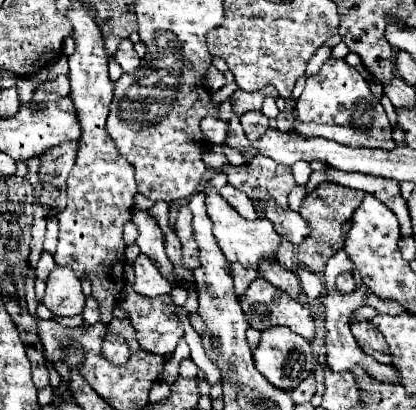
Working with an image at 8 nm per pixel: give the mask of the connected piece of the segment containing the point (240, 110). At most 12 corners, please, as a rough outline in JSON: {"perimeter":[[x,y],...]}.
{"perimeter":[[275,86],[257,92],[237,90],[233,112],[261,110],[267,96],[279,98]]}

